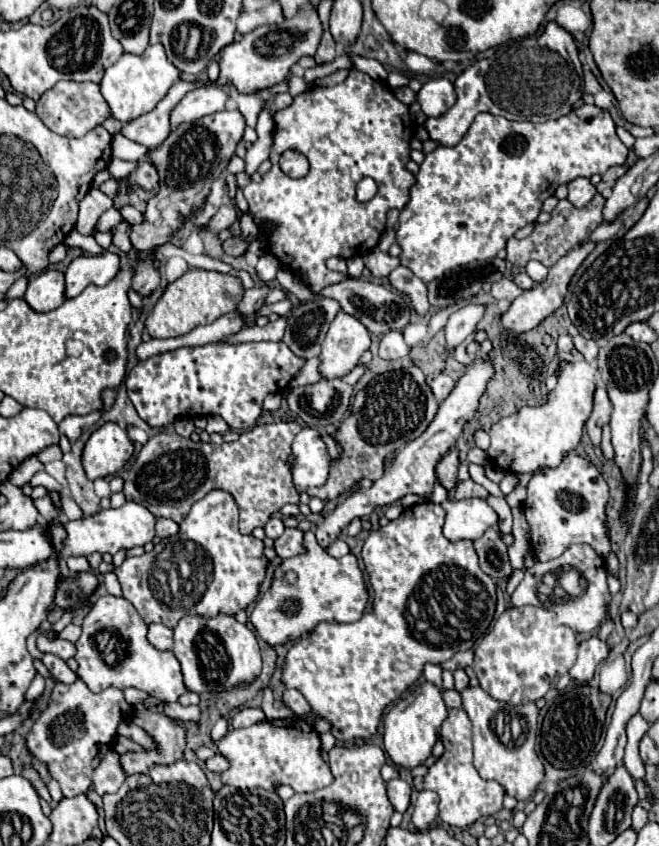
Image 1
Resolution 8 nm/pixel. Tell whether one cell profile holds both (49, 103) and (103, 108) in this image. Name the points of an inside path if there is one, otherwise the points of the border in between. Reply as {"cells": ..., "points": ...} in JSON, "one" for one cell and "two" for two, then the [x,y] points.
{"cells":"one","points":[[68,104]]}

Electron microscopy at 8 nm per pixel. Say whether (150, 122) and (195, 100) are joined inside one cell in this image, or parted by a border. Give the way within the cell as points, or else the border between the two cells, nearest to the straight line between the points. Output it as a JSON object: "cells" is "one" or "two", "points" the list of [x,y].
{"cells":"two","points":[[172,128],[170,126],[171,111],[186,95]]}

